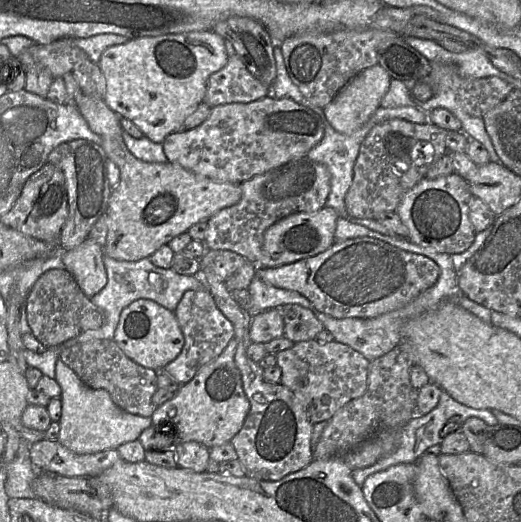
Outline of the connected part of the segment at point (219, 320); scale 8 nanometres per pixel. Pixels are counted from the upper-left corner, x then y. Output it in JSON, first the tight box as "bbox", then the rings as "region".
{"bbox":[162,287,234,384],"region":[[[205,287],[186,291],[178,303],[174,314],[184,335],[184,345],[180,354],[162,370],[179,384],[191,381],[196,373],[206,364],[217,358],[234,338],[232,322],[219,310]]]}

